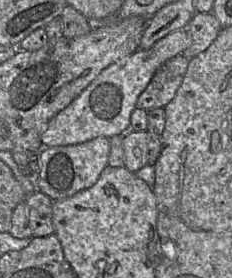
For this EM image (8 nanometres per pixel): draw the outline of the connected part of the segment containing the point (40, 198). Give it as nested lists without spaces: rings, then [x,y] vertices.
[[[33,192],[26,198],[29,220],[34,237],[46,237],[55,233],[53,201],[42,192]]]

